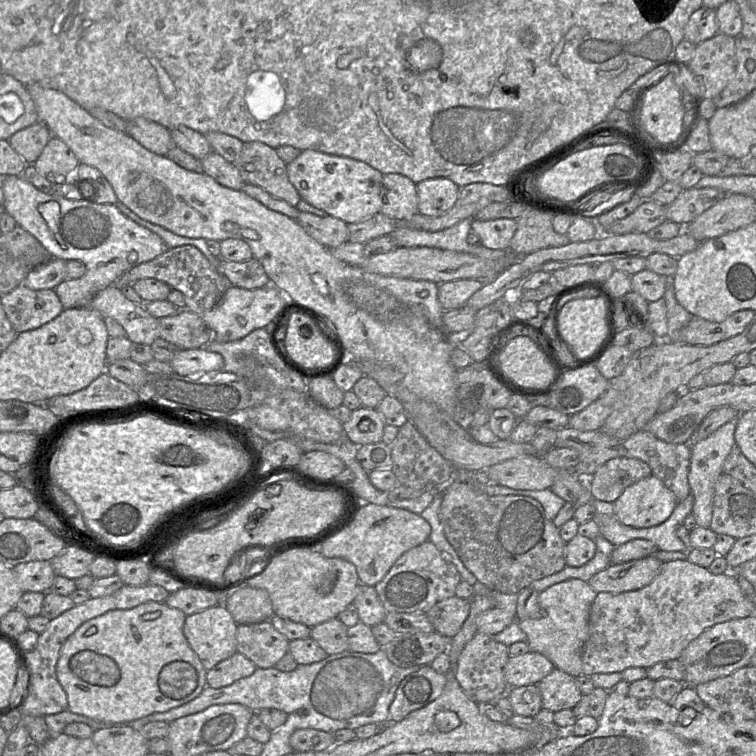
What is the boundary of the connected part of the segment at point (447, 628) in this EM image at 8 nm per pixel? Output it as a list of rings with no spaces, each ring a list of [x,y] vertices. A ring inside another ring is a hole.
[[[453,596],[436,603],[426,612],[434,631],[448,640],[462,628],[470,613],[470,600]]]

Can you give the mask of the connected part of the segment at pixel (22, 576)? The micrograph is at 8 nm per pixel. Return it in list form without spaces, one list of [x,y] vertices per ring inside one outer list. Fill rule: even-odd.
[[[47,560],[30,561],[13,567],[17,582],[23,592],[48,592],[56,573]]]

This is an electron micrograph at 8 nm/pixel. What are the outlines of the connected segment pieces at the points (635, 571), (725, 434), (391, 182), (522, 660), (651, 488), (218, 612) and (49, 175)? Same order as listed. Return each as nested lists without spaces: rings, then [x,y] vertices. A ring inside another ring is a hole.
[[[654,555],[621,564],[611,564],[595,574],[589,585],[597,593],[624,593],[649,585],[659,573],[662,562]]]
[[[736,419],[725,423],[709,437],[697,443],[691,444],[691,458],[688,471],[688,483],[693,496],[694,503],[691,514],[694,516],[696,525],[702,528],[709,528],[713,512],[713,500],[715,484],[723,473],[723,464],[730,451],[736,445],[734,433]]]
[[[397,173],[384,174],[382,178],[384,201],[381,213],[397,222],[405,221],[418,213],[416,184]]]
[[[529,651],[509,657],[504,668],[504,677],[509,688],[538,685],[554,669],[553,663],[544,655]]]
[[[650,475],[627,487],[613,506],[623,524],[648,528],[667,520],[677,503],[673,492],[659,478]]]
[[[220,603],[186,616],[184,634],[206,670],[237,652],[238,624]]]
[[[51,136],[33,166],[36,171],[50,183],[66,183],[80,162],[73,151],[61,139]]]

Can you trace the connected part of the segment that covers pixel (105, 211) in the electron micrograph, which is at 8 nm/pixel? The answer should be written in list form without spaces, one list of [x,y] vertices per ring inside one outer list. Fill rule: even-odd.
[[[22,175],[6,176],[3,193],[4,212],[37,238],[52,258],[84,263],[86,272],[82,277],[65,279],[54,289],[64,309],[88,306],[99,291],[114,285],[126,271],[153,260],[169,249],[160,236],[125,216],[116,204],[69,200],[46,194]]]

